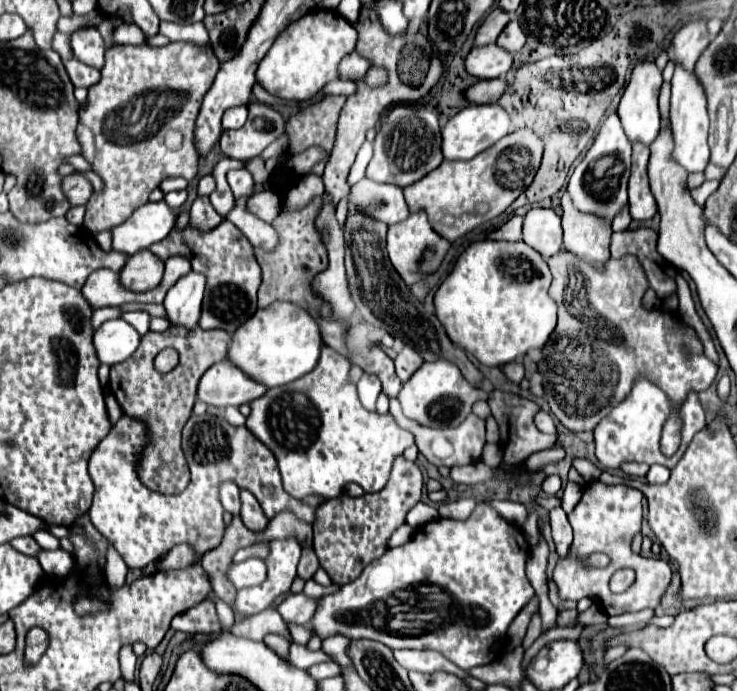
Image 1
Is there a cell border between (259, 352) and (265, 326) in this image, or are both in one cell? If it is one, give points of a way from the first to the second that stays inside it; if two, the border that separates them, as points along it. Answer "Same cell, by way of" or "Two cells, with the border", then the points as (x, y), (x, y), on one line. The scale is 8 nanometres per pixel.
Same cell, by way of (268, 339)

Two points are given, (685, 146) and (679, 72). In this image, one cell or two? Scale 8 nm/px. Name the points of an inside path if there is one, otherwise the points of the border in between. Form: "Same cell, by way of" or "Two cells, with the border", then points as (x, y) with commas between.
Same cell, by way of (690, 129)

